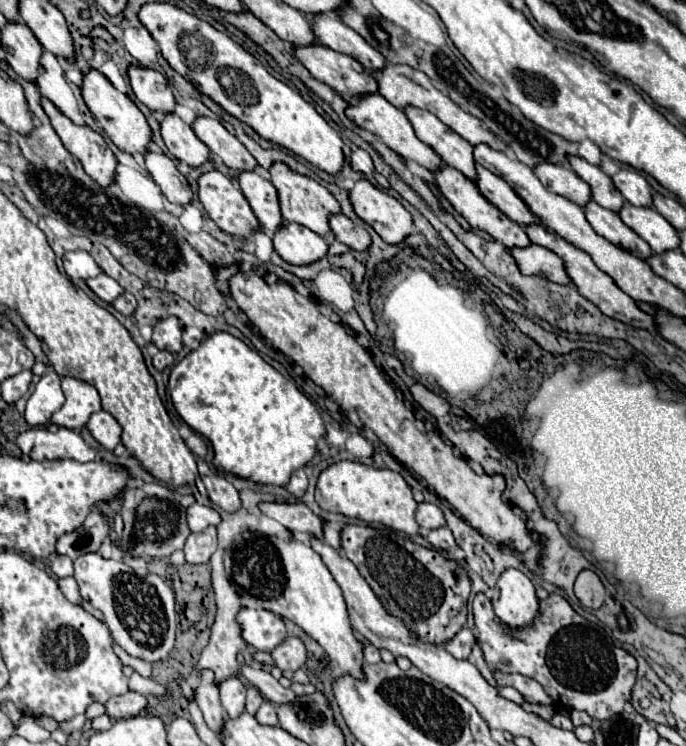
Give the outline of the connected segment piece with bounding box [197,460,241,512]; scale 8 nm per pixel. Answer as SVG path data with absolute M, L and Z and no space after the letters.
M197 460L197 466L199 466L199 476L207 488L211 502L223 508L225 512L237 512L241 508L241 498L237 488L231 482L227 482L223 476L213 474L203 460Z

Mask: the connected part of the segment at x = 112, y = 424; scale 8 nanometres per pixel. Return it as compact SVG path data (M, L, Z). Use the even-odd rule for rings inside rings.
M99 410L95 414L91 414L87 428L91 432L91 436L105 448L105 450L113 450L119 440L121 440L121 426L119 422L105 410Z

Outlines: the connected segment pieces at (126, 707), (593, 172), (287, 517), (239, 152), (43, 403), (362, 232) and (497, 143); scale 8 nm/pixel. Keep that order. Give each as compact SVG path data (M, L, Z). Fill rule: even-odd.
M127 692L123 696L113 696L105 708L107 708L107 714L111 718L131 718L131 716L139 716L147 706L147 698L143 694L137 694L137 692Z
M567 156L569 166L575 170L579 178L583 178L591 188L591 200L601 204L603 208L609 208L617 212L623 206L623 196L613 186L613 180L595 164L589 164L587 160L579 156Z
M303 502L293 504L259 504L261 512L269 518L275 518L289 530L305 532L309 536L323 538L323 520L315 516Z
M201 116L193 124L193 132L209 146L213 154L217 154L225 162L227 168L245 172L257 166L257 160L249 154L249 150L231 132L227 132L219 120Z
M53 372L49 376L43 376L31 398L27 400L27 408L25 408L25 420L29 426L35 428L43 428L49 424L51 414L57 412L57 408L61 408L61 404L65 402L65 396L61 392L61 378Z
M335 214L335 216L331 216L329 224L331 224L331 230L335 232L335 238L339 242L343 242L345 246L349 246L351 250L355 250L355 252L369 250L371 234L365 228L355 226L347 216Z
M387 62L385 68L381 68L381 70L369 70L369 74L377 80L377 86L379 86L377 90L379 90L379 94L381 94L385 100L389 100L393 106L405 108L405 106L411 104L411 106L429 110L429 112L435 114L443 124L447 124L453 132L457 132L463 140L467 140L467 142L473 144L473 146L485 142L485 144L489 144L489 146L495 148L495 150L505 150L505 148L507 148L507 144L505 144L503 140L495 138L487 128L483 128L481 122L479 122L475 116L463 112L463 110L457 108L445 94L441 94L441 92L431 84L431 80L429 80L423 72L419 72L419 70L411 68L411 66L401 66L401 64L391 64L391 62Z

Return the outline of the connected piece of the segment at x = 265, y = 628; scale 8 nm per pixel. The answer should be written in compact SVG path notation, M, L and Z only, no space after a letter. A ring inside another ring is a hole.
M245 608L237 614L237 622L243 628L243 638L249 646L271 652L275 650L283 640L287 640L285 624L279 616L267 610L251 610Z

